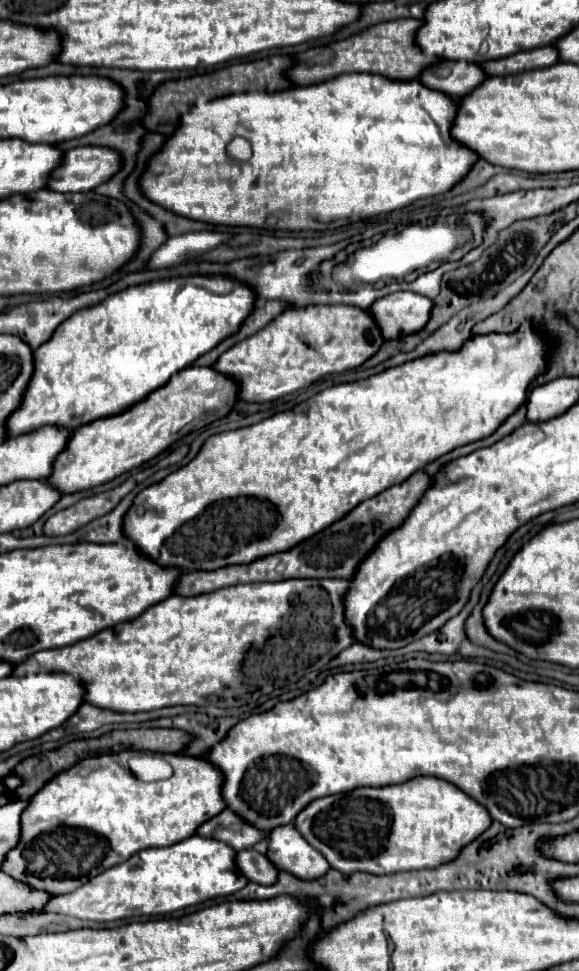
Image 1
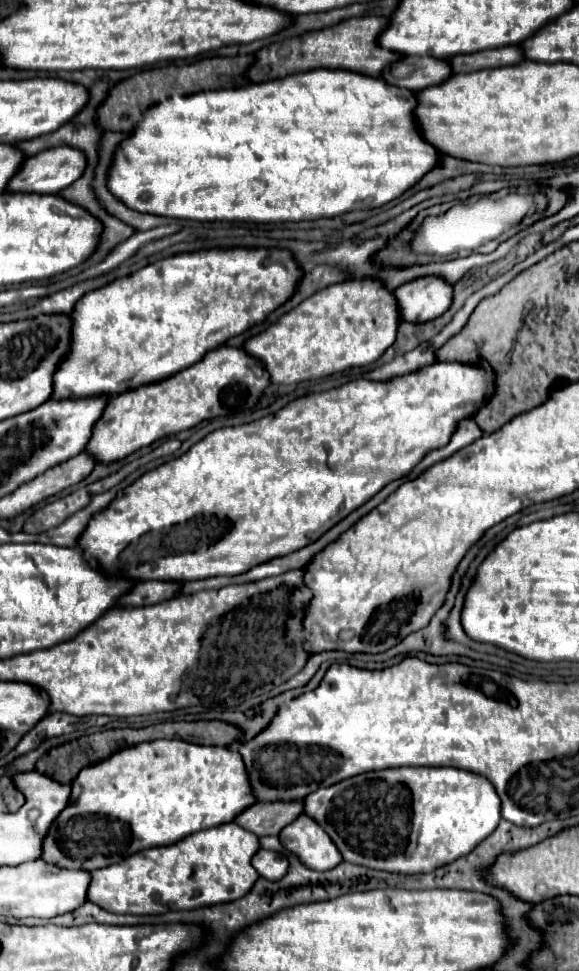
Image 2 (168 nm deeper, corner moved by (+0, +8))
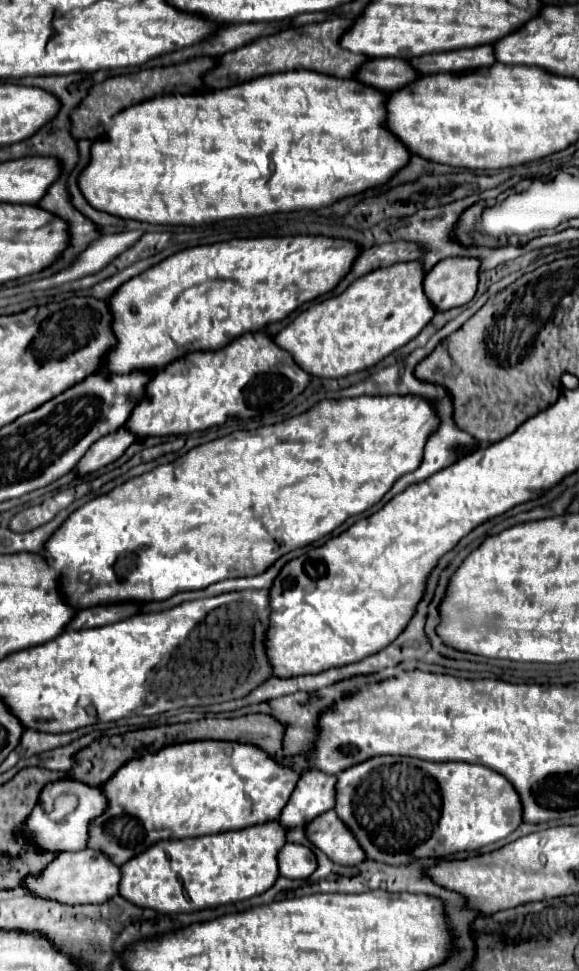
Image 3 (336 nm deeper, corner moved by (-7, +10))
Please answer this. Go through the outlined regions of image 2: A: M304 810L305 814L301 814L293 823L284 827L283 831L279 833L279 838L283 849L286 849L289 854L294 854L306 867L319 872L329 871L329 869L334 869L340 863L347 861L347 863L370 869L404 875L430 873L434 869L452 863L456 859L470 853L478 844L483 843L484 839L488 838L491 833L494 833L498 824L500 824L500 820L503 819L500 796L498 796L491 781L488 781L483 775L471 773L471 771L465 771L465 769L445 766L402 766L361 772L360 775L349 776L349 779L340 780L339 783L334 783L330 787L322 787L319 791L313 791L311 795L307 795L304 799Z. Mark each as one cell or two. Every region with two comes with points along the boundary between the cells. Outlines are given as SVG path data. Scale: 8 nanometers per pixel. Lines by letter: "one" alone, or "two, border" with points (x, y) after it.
A: two, border (305, 814), (309, 814), (321, 826), (335, 844), (344, 860)

